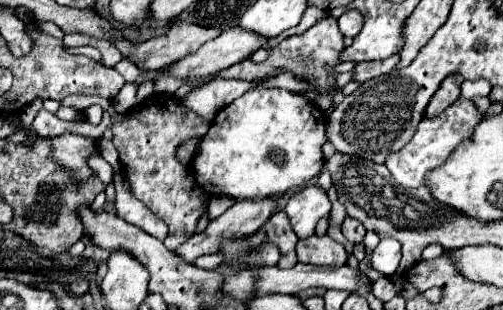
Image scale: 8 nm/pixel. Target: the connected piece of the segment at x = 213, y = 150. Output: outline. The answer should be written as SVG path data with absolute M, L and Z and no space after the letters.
M251 89L215 115L193 159L197 183L211 195L263 199L303 187L323 167L327 117L287 89Z

